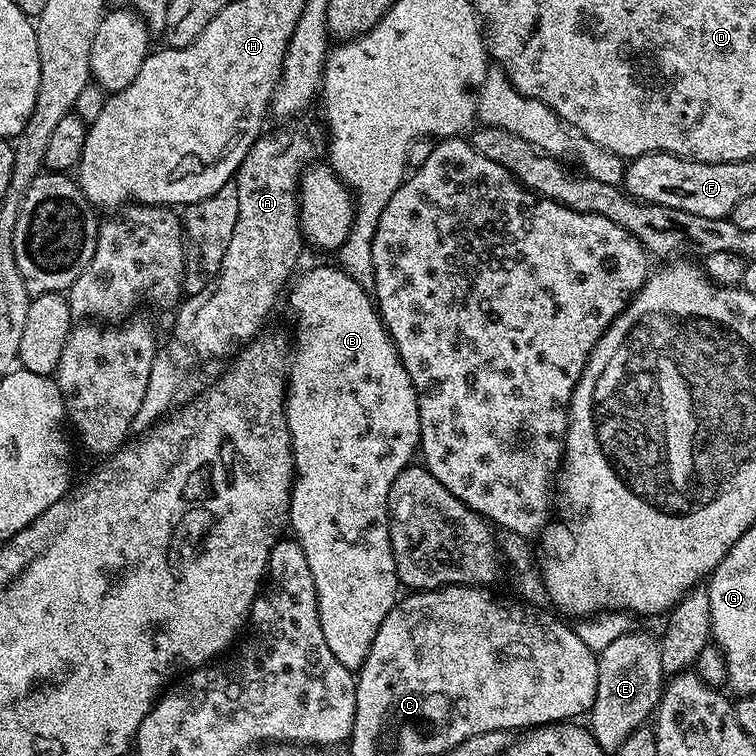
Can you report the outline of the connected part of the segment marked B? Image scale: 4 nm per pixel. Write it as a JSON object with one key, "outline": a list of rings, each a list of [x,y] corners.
{"outline":[[[338,266],[312,268],[309,272],[302,272],[291,281],[286,292],[286,300],[288,296],[288,304],[292,307],[292,320],[296,323],[296,353],[291,353],[290,356],[284,398],[284,417],[288,423],[288,433],[292,435],[292,467],[294,469],[288,522],[291,531],[296,531],[293,532],[294,539],[302,546],[306,554],[306,562],[310,562],[310,574],[314,578],[314,590],[318,602],[318,618],[322,622],[322,635],[326,638],[326,646],[330,646],[334,658],[338,658],[342,666],[359,670],[370,652],[379,626],[398,601],[396,588],[401,587],[401,582],[396,573],[388,529],[388,495],[390,486],[394,486],[394,478],[398,478],[401,470],[413,463],[415,456],[412,455],[417,455],[420,447],[420,415],[410,374],[402,362],[399,350],[396,349],[396,343],[392,341],[392,335],[388,333],[388,328],[380,318],[369,289],[358,286],[358,282],[354,282],[354,278],[350,278],[350,274],[346,274]]]}

